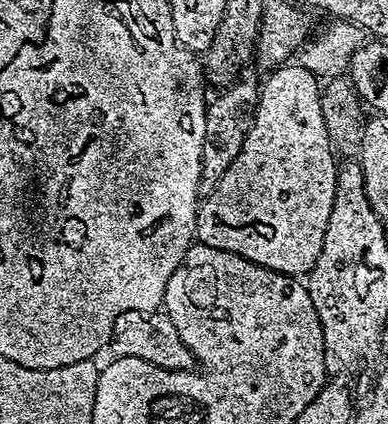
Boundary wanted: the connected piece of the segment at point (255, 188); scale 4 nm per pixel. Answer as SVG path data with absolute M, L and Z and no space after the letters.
M288 62L272 71L267 81L262 81L259 89L259 105L249 120L247 137L243 143L243 149L233 158L233 166L225 170L225 174L217 182L213 194L209 194L200 203L199 211L195 214L195 240L217 250L229 251L249 262L259 264L271 271L283 272L287 276L302 277L310 272L313 262L317 260L317 254L321 252L321 242L325 240L325 226L328 225L329 214L333 208L335 197L335 173L337 171L337 159L331 153L333 140L328 136L325 119L322 118L321 110L321 80L320 77L311 73L296 62Z

